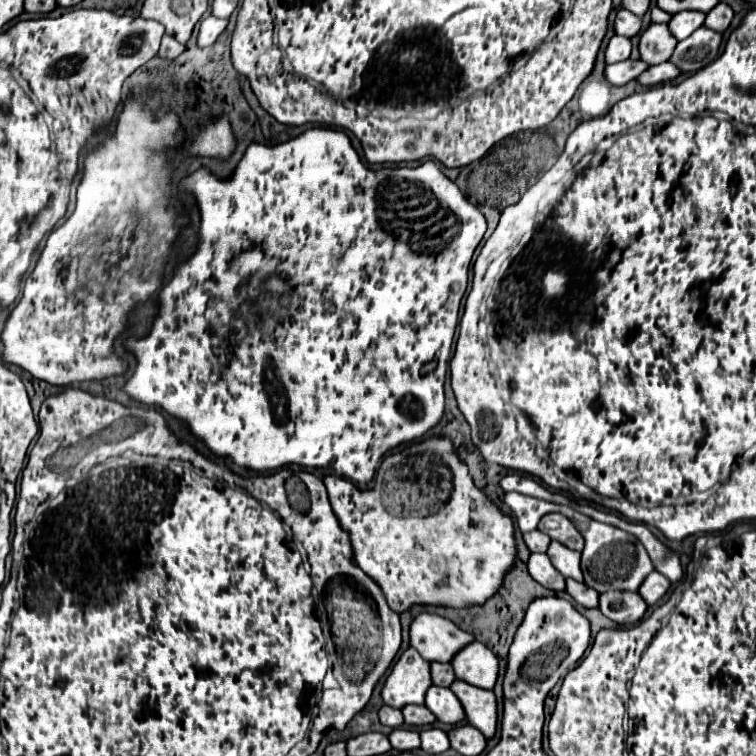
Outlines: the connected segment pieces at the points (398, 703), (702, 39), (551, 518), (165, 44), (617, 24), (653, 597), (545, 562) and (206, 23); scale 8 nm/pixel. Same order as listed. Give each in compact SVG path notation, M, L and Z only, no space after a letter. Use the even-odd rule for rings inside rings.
M408 647L386 677L382 699L396 709L402 709L408 703L424 705L424 693L430 685L430 663L422 659L414 647Z
M700 27L688 39L676 45L670 63L674 63L682 73L694 73L698 69L704 69L718 57L720 41L720 33L708 27Z
M548 513L548 515L544 515L540 519L538 529L542 533L546 533L552 541L560 541L562 545L568 545L568 549L572 549L572 551L582 551L582 547L584 547L582 535L576 531L576 527L572 525L572 521L568 521L560 513Z
M170 35L162 37L162 45L160 45L160 51L158 51L160 57L164 57L164 59L176 59L182 51L184 51L184 45L178 43L174 37L170 37Z
M620 9L616 19L614 19L614 33L624 35L624 37L634 37L642 27L642 19L628 13L626 9Z
M652 571L652 573L644 579L644 583L640 585L638 593L640 593L640 597L642 597L648 605L654 605L654 603L668 591L668 587L670 587L670 585L668 585L668 579L666 579L664 575Z
M532 553L528 559L528 571L534 577L534 581L538 581L540 585L544 585L546 589L552 591L564 591L564 577L552 567L548 555L544 553ZM562 581L562 587L560 587Z
M206 17L202 23L200 23L200 31L198 31L198 47L210 47L218 37L220 33L226 29L228 25L228 19L216 19L216 17Z

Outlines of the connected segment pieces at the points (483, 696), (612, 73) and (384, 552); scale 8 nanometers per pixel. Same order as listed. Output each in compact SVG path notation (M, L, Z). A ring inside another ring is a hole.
M456 679L450 685L452 693L460 699L464 711L466 711L466 721L472 723L480 733L490 739L496 733L496 697L488 689L476 689L474 685L468 685L460 679Z
M622 61L622 63L612 63L606 65L604 69L604 77L610 85L626 85L628 81L636 79L648 65L644 61Z
M426 439L388 455L378 469L376 487L372 491L360 491L350 481L332 475L324 481L332 509L340 525L350 533L356 563L382 587L388 605L396 613L416 603L450 607L480 605L496 593L504 573L514 563L516 547L510 515L496 509L472 483L468 467L458 459L448 439Z

